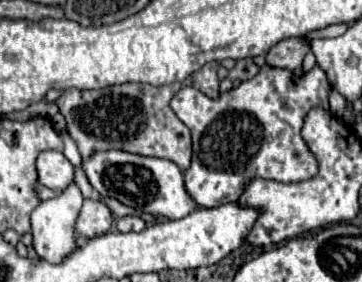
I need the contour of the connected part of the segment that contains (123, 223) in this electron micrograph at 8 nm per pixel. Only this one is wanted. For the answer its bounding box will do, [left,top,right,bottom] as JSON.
[118,217,146,233]

